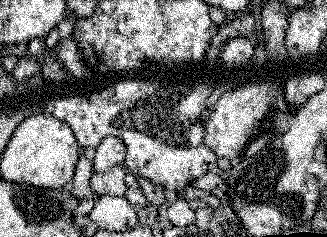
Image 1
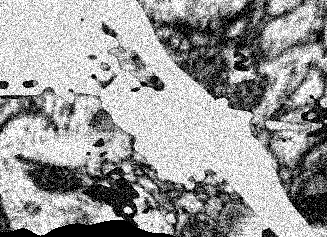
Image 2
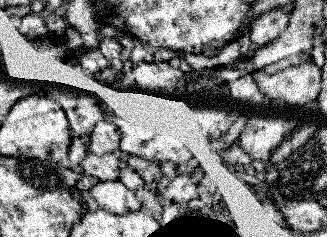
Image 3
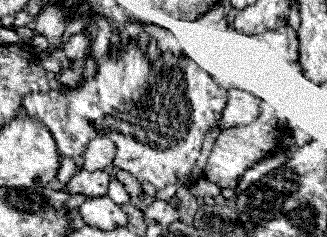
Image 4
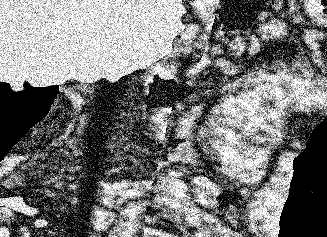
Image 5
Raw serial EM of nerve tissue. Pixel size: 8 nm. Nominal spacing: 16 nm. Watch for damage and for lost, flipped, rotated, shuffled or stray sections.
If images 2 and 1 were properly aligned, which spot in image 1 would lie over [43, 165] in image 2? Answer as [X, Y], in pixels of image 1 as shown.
[28, 187]

